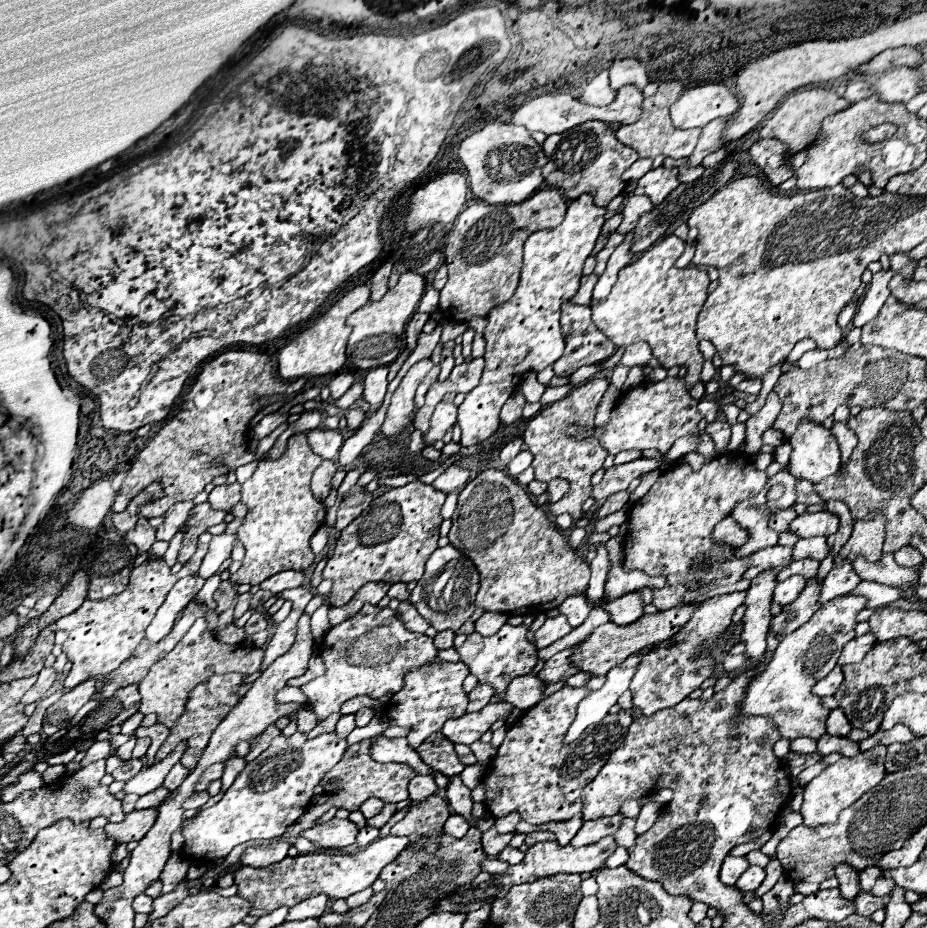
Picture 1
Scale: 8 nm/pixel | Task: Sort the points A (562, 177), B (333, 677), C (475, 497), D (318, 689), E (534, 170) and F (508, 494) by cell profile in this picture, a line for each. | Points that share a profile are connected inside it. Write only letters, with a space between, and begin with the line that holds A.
A
B D
C F
E

